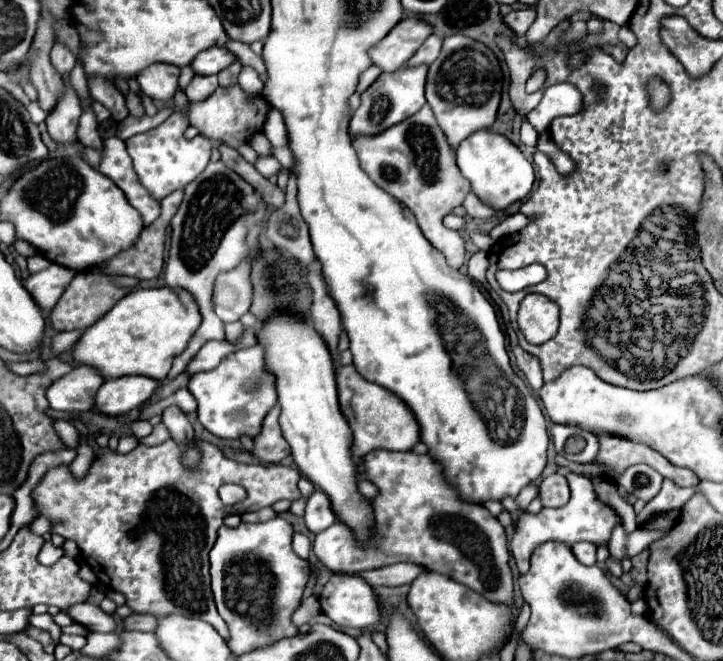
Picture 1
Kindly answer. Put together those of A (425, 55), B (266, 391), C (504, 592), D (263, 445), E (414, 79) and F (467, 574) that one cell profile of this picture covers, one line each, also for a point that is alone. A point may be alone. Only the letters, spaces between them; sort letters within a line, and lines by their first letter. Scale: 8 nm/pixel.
A
B
C F
D
E

